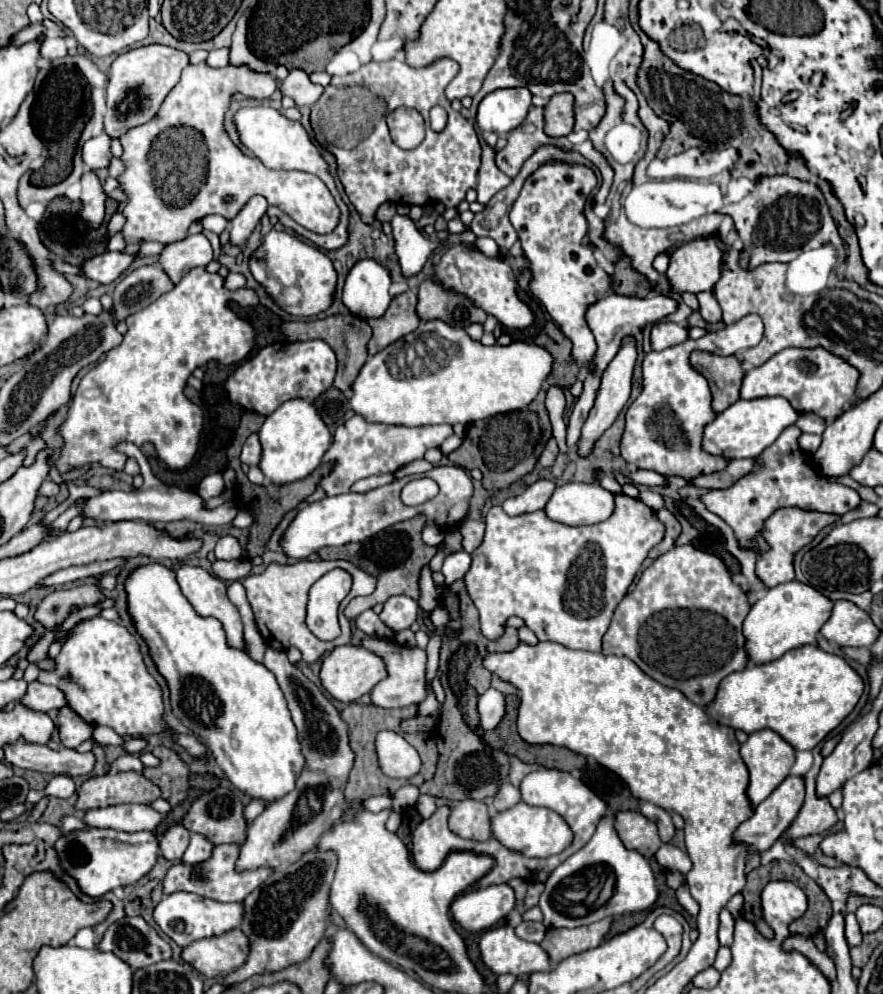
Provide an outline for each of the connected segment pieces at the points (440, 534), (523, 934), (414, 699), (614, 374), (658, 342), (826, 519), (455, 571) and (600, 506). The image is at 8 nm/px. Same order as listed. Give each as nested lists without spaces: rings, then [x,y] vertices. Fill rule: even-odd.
[[[426,524],[426,528],[422,530],[422,538],[426,544],[438,546],[444,540],[444,530],[438,524]]]
[[[520,922],[516,926],[516,934],[528,942],[542,942],[546,934],[546,926],[542,922]]]
[[[364,638],[362,646],[372,650],[374,654],[382,656],[388,666],[388,678],[382,680],[374,690],[372,690],[372,704],[380,708],[402,708],[410,704],[420,704],[428,696],[428,678],[426,678],[426,660],[428,654],[422,648],[408,648],[400,646],[390,640],[380,640],[380,638]]]
[[[626,336],[622,338],[622,344],[618,348],[618,354],[614,356],[614,360],[608,364],[604,376],[602,376],[602,384],[600,384],[600,390],[598,390],[598,396],[596,396],[596,402],[590,410],[590,416],[582,428],[582,436],[580,436],[580,442],[578,442],[578,452],[580,456],[588,454],[594,440],[598,440],[602,436],[602,432],[606,428],[612,426],[612,422],[616,420],[618,412],[624,408],[624,404],[628,402],[630,398],[630,382],[632,382],[632,370],[634,370],[634,362],[636,362],[636,356],[638,356],[638,348],[636,348],[636,338],[634,336]]]
[[[658,322],[652,328],[652,348],[654,350],[664,350],[670,346],[678,346],[688,340],[688,328],[680,326],[676,322]]]
[[[796,506],[776,510],[768,520],[764,520],[764,526],[762,526],[762,532],[760,532],[762,538],[768,542],[768,550],[762,552],[760,558],[756,560],[758,578],[762,578],[762,582],[768,588],[794,580],[794,558],[796,558],[798,550],[808,546],[820,534],[822,528],[838,522],[840,518],[842,518],[840,514],[824,514],[824,512],[816,512],[816,510],[802,510],[802,508],[796,508]]]
[[[464,550],[452,554],[445,558],[442,565],[442,574],[445,579],[446,586],[450,586],[460,578],[464,578],[471,565],[471,555]]]
[[[572,482],[556,488],[544,510],[556,522],[568,526],[582,526],[608,520],[614,508],[614,494],[604,490],[600,484]]]

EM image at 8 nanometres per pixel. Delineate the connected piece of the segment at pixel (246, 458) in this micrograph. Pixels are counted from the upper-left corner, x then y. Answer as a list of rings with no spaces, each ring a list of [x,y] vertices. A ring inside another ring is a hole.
[[[250,434],[244,448],[242,448],[242,456],[240,460],[248,466],[258,466],[260,460],[262,460],[262,446],[260,446],[260,440],[258,440],[258,434]]]

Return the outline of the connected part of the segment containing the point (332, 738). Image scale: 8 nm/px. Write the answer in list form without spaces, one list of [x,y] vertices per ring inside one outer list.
[[[268,648],[262,664],[274,672],[286,696],[306,764],[296,780],[294,792],[288,792],[286,796],[270,802],[264,812],[250,824],[248,838],[244,840],[240,858],[236,862],[236,870],[254,870],[260,866],[276,868],[282,864],[292,864],[304,852],[312,850],[318,836],[322,836],[344,814],[344,788],[356,760],[356,754],[350,748],[348,724],[334,708],[334,704],[322,694],[322,690],[310,682],[294,664],[290,664],[286,652]]]

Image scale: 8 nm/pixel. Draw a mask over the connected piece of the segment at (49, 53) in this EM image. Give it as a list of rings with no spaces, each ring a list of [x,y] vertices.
[[[56,36],[56,38],[46,38],[44,44],[42,44],[42,56],[44,58],[50,58],[50,60],[56,60],[56,58],[64,58],[68,54],[68,48],[66,48],[66,42],[64,38]]]

